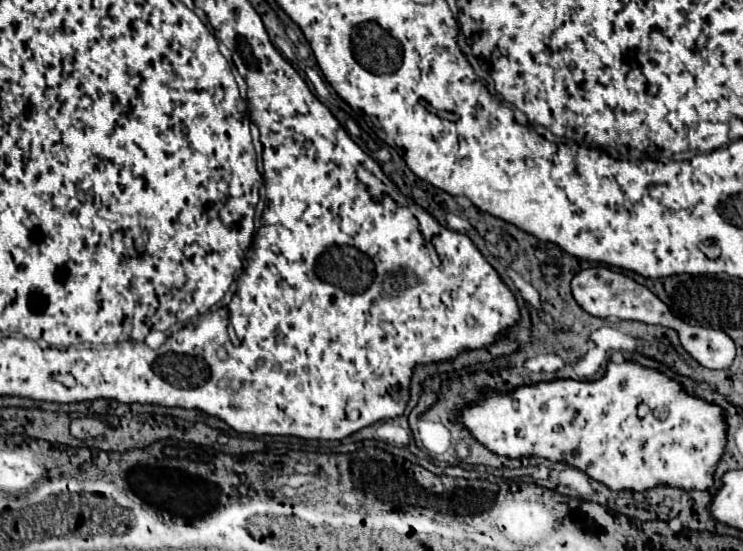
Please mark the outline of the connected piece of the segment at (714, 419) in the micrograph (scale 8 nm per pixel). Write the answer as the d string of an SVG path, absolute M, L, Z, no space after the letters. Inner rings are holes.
M609 362L605 376L597 382L555 380L541 382L537 386L521 386L513 394L483 392L479 404L467 408L461 414L461 422L475 436L475 440L479 440L495 454L511 458L541 456L553 462L565 462L573 468L583 470L587 476L609 486L611 490L643 492L645 488L659 484L679 486L685 490L705 490L713 484L715 464L719 462L725 446L723 408L689 396L677 382L669 380L661 372L641 372L641 366L637 364L629 366ZM639 404L649 406L649 414L645 418L637 416ZM657 406L665 406L669 410L669 416L665 420L653 416L653 410Z

